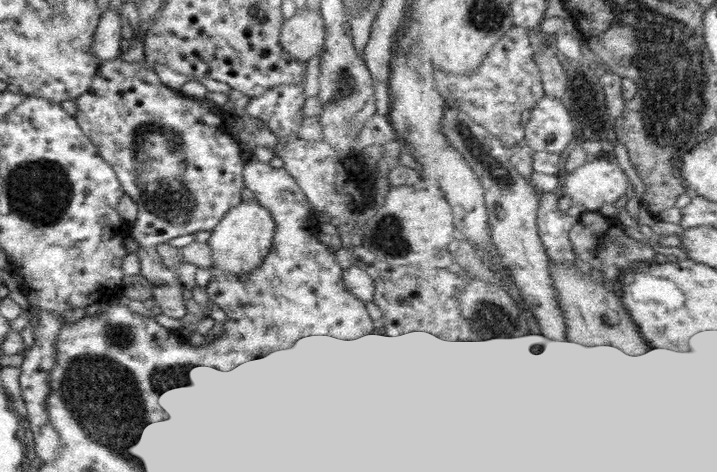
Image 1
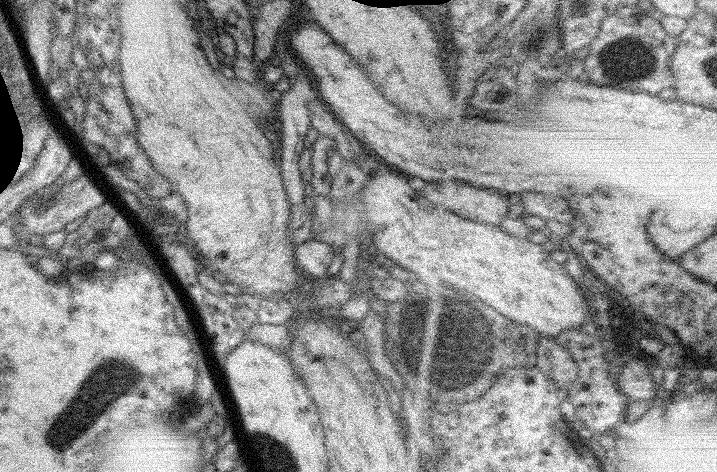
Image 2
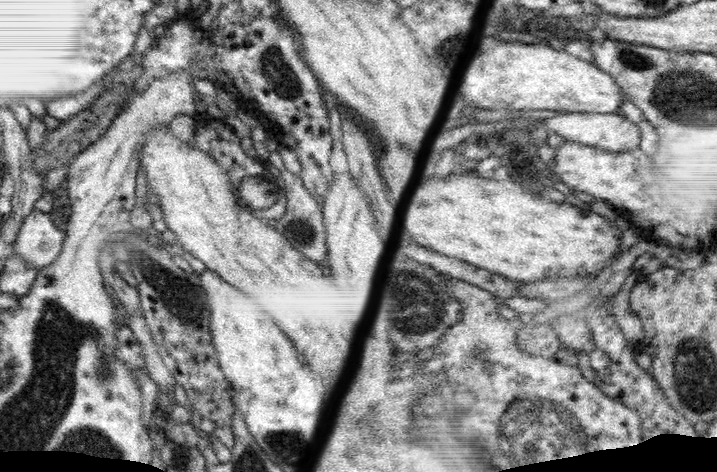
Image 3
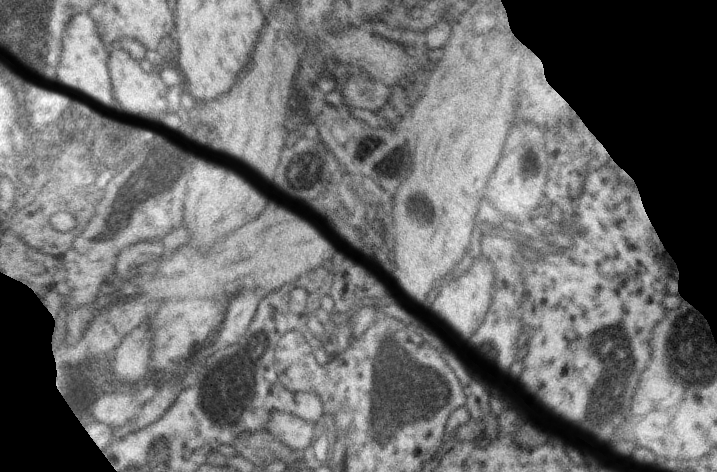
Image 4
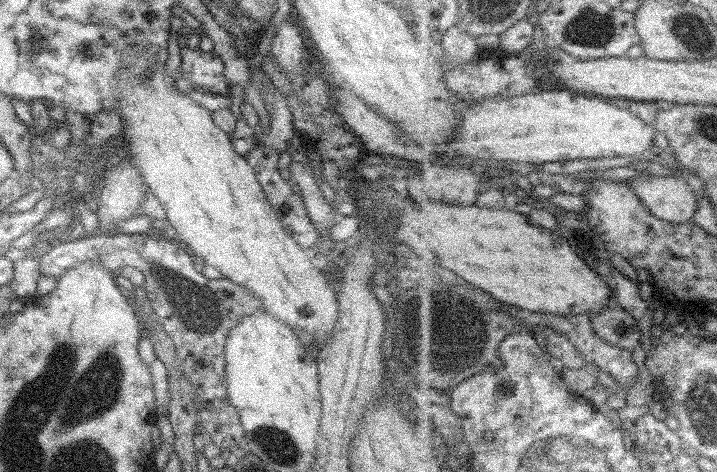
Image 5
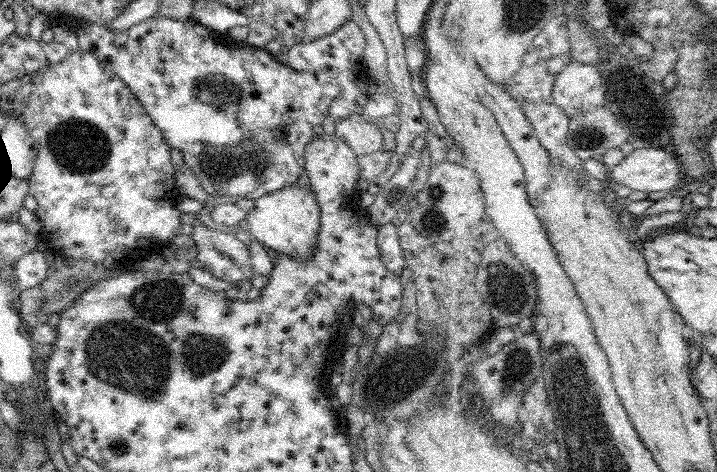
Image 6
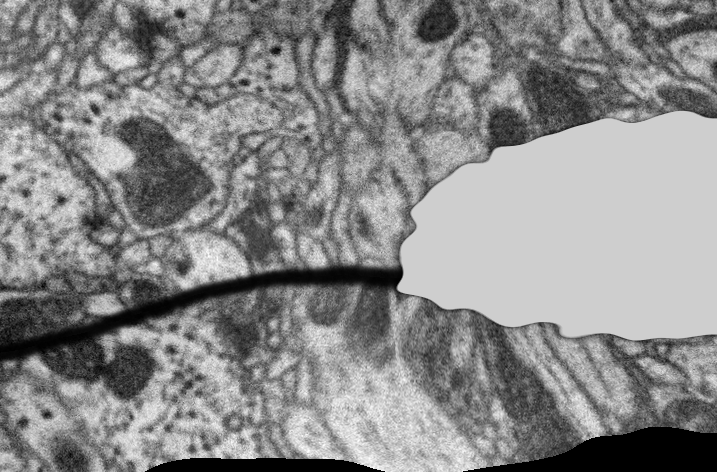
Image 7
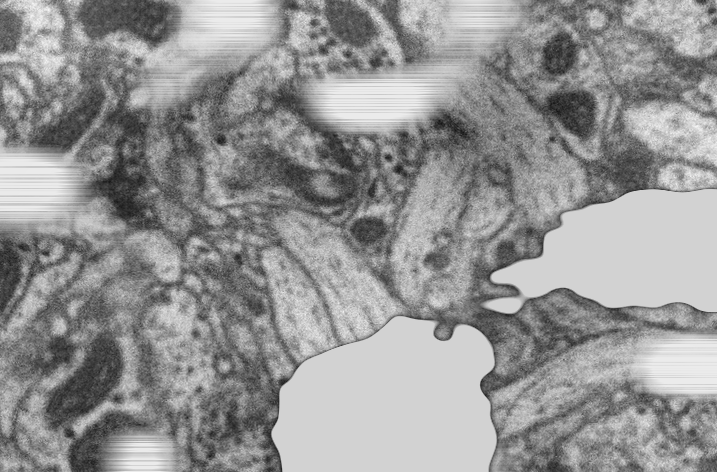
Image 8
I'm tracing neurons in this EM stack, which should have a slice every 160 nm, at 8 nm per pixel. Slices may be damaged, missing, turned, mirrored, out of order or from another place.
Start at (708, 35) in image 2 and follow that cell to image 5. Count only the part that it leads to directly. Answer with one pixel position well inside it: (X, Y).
(671, 29)

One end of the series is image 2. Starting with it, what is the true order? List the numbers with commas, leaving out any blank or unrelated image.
2, 5, 3, 8, 4, 7, 6, 1

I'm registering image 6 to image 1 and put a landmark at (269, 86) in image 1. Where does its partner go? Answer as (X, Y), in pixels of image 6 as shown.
(312, 44)

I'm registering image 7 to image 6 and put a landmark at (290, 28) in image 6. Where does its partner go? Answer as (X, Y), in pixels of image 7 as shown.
(202, 67)

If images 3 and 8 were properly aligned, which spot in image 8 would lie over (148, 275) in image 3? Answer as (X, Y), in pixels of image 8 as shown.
(214, 256)

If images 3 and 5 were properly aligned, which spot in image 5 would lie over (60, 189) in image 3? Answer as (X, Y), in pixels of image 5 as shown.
(83, 194)

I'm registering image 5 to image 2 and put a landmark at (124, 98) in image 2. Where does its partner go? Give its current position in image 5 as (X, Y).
(97, 112)

